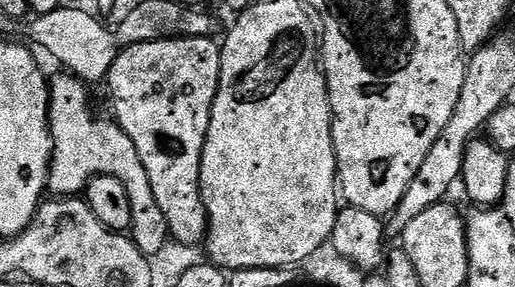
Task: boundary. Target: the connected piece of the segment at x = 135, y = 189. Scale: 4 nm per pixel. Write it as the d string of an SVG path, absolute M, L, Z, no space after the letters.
M72 74L52 77L49 86L49 133L53 139L53 153L49 163L48 191L54 197L77 196L84 193L96 176L119 178L127 198L131 198L131 218L133 226L131 239L145 256L159 254L171 239L167 218L155 202L151 181L147 179L147 169L139 159L135 142L112 119L100 120L93 104L89 101L90 90L86 82Z

